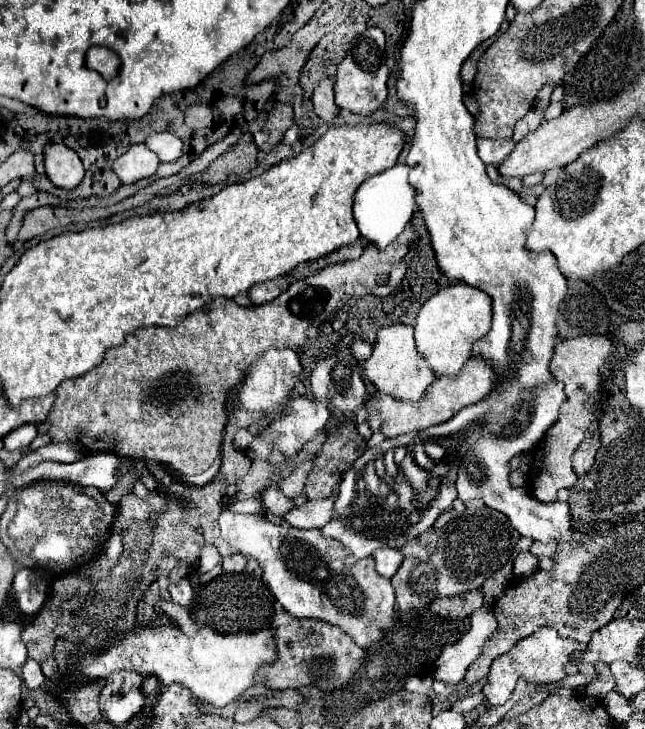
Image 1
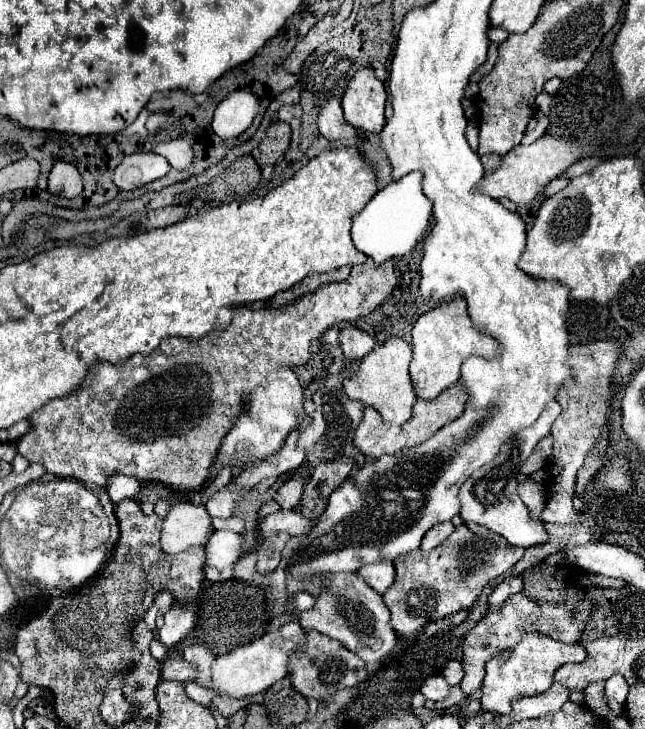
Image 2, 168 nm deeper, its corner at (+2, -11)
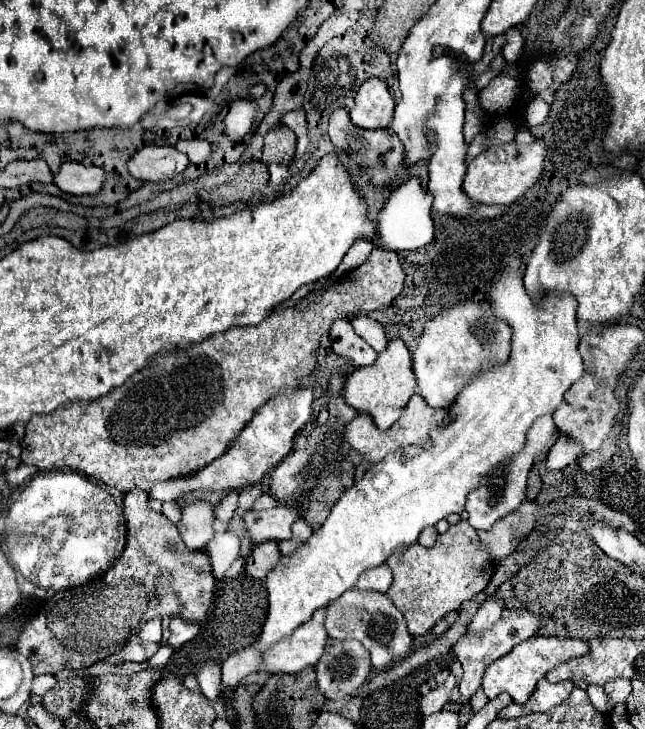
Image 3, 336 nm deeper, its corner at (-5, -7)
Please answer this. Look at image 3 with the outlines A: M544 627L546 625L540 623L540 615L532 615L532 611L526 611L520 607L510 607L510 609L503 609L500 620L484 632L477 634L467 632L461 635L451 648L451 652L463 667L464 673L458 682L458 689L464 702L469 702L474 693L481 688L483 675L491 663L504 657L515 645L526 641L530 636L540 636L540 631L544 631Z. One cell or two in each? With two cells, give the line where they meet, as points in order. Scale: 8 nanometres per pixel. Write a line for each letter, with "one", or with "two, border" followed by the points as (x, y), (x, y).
A: one

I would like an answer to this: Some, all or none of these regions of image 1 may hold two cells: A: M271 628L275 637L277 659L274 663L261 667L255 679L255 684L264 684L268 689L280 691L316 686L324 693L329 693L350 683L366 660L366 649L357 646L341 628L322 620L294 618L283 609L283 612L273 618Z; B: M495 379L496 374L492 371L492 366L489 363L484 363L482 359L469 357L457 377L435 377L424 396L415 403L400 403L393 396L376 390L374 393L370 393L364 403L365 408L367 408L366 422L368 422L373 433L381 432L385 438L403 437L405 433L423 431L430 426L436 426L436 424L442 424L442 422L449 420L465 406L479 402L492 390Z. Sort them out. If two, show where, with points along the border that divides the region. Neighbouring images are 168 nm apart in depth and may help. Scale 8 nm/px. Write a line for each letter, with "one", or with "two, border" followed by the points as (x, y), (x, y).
A: one
B: one

